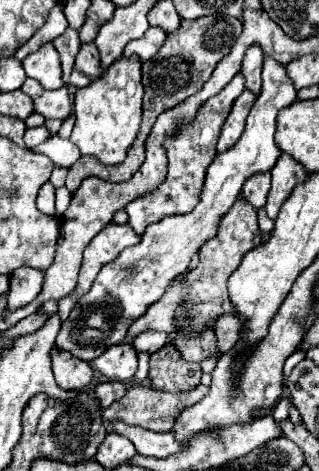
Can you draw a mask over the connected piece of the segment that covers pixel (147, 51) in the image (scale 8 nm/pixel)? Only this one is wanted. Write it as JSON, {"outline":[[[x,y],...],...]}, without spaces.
{"outline":[[[150,26],[142,38],[130,42],[130,44],[124,48],[122,58],[130,58],[130,56],[136,54],[136,56],[140,58],[140,62],[146,62],[148,58],[152,58],[152,56],[158,52],[158,48],[164,44],[164,40],[166,40],[164,30]]]}

